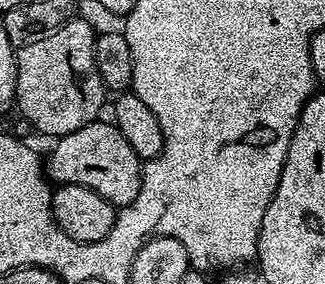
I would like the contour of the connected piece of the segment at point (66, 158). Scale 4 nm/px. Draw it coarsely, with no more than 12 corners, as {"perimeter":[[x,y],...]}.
{"perimeter":[[113,122],[60,137],[47,176],[114,206],[139,194],[143,161]]}

